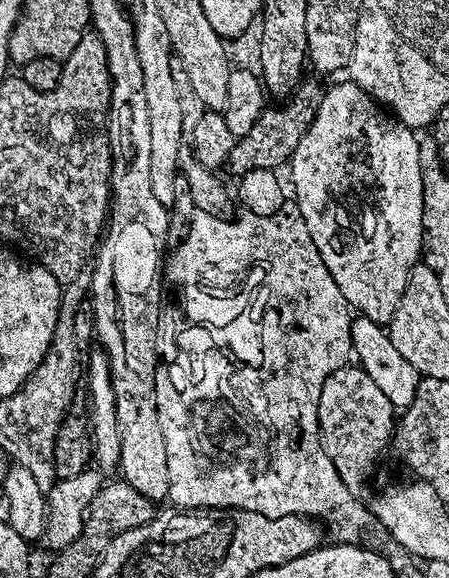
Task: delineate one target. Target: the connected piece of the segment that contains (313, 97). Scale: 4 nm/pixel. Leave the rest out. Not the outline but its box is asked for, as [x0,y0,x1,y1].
[227,81,325,177]

